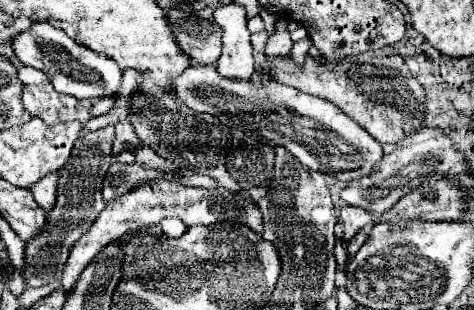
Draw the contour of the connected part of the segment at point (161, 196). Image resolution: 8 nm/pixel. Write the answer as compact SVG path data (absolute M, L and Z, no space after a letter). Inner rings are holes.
M166 180L148 182L148 184L138 186L132 192L109 202L106 210L100 212L96 222L90 226L90 230L74 244L74 248L70 250L68 262L64 266L64 274L62 274L64 292L74 288L78 276L88 266L88 262L104 246L108 246L112 240L124 236L126 232L136 232L136 230L146 228L146 226L156 226L164 218L180 218L186 226L196 226L196 224L210 226L210 224L216 224L216 222L238 222L238 224L248 226L256 234L262 234L262 230L264 230L260 208L244 192L230 192L228 188L222 188L222 186L208 188L208 190L204 190L204 188L184 188L184 186L178 186L174 182L166 182Z

